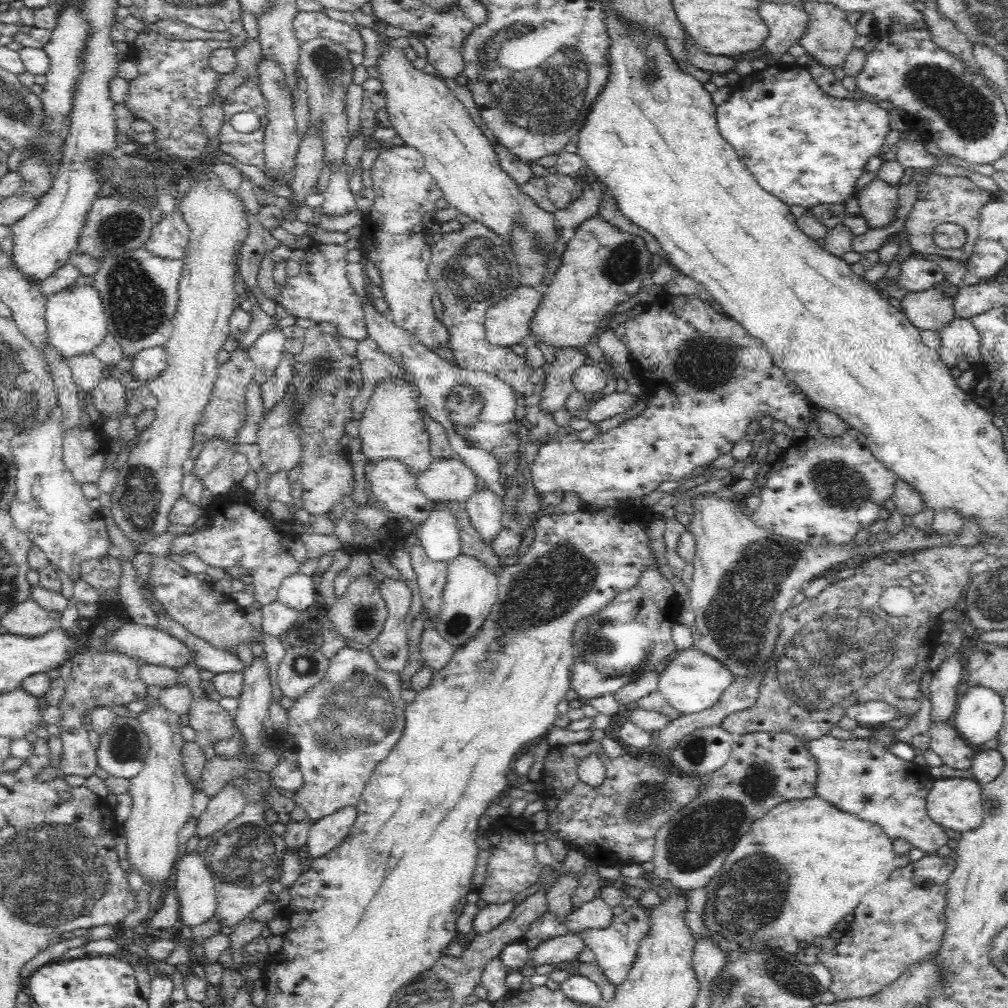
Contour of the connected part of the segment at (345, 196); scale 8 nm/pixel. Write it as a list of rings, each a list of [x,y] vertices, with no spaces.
[[[344,159],[342,160],[342,164],[338,164],[334,170],[332,170],[332,175],[330,176],[330,180],[327,186],[327,190],[322,194],[313,193],[312,195],[308,195],[304,199],[304,205],[308,205],[314,208],[320,208],[322,214],[328,214],[330,217],[341,216],[341,214],[348,214],[350,212],[357,211],[357,205],[355,201],[355,195],[352,194],[350,187],[348,186],[348,181],[350,177],[350,173],[347,171],[347,166],[344,164]]]

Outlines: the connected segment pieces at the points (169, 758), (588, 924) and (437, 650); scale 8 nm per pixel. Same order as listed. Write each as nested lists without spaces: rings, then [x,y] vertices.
[[[158,698],[152,707],[136,719],[147,737],[149,748],[144,767],[130,779],[129,793],[133,796],[131,816],[122,825],[120,831],[128,840],[128,860],[138,874],[150,886],[162,886],[173,880],[174,862],[178,858],[178,832],[191,820],[193,812],[192,795],[184,763],[182,763],[182,732],[179,726],[185,723],[185,717],[170,713],[160,707]]]
[[[599,896],[573,908],[570,914],[562,919],[569,932],[582,932],[588,929],[608,928],[613,921],[612,907]]]
[[[429,626],[421,635],[420,650],[425,665],[434,673],[444,669],[446,663],[452,658],[454,647],[442,638],[438,631]]]

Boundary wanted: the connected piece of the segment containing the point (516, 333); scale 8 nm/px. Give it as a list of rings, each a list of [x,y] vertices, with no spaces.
[[[518,286],[486,312],[485,336],[491,345],[511,347],[526,343],[530,338],[532,322],[542,302],[542,292],[529,286]]]

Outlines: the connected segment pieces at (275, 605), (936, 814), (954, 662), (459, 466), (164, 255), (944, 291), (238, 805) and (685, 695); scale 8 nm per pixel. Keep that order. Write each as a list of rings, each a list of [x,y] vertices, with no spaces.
[[[276,598],[270,604],[262,605],[262,630],[272,638],[284,640],[288,628],[290,629],[300,616],[299,610],[286,608]]]
[[[944,777],[934,778],[932,788],[926,797],[928,817],[942,829],[950,829],[960,833],[975,830],[982,825],[984,810],[982,804],[981,785],[970,778]]]
[[[960,653],[946,654],[944,662],[934,672],[930,684],[930,695],[932,701],[932,713],[930,721],[940,723],[953,719],[957,708],[958,694],[956,687],[960,684],[963,668],[960,664]]]
[[[460,458],[433,460],[417,477],[418,488],[426,497],[464,504],[474,492],[478,479]]]
[[[176,211],[171,216],[163,215],[158,226],[153,226],[151,236],[145,243],[146,250],[163,261],[178,261],[186,254],[190,230],[183,222],[182,213]]]
[[[944,279],[928,290],[909,292],[901,300],[902,311],[916,329],[940,332],[956,319],[953,304],[958,290]]]
[[[227,783],[217,795],[210,798],[206,812],[198,818],[198,838],[206,838],[218,830],[225,828],[233,819],[236,819],[246,804],[243,789]]]
[[[694,648],[677,650],[666,669],[659,674],[658,692],[667,704],[681,715],[695,714],[713,708],[736,680],[721,662]]]

